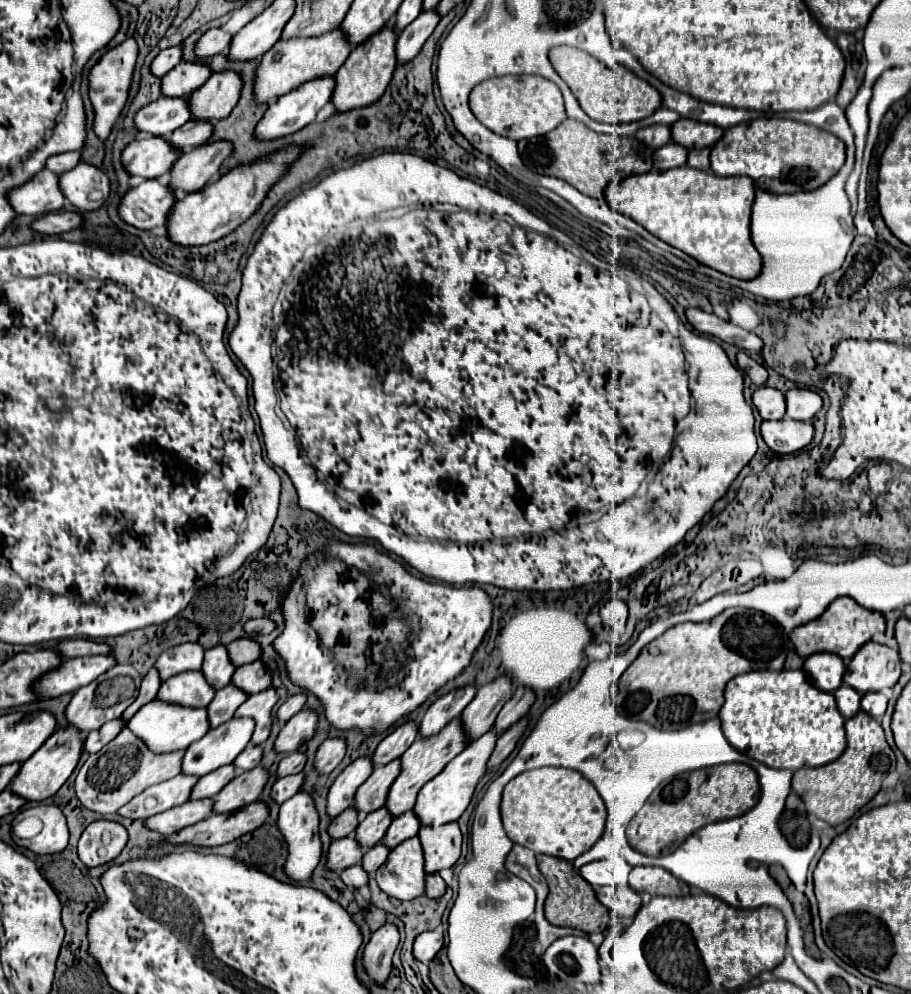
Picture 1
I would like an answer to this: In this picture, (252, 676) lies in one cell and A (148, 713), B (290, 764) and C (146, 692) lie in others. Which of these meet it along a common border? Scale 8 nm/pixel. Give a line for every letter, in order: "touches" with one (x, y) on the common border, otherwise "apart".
A: apart
B: apart
C: apart

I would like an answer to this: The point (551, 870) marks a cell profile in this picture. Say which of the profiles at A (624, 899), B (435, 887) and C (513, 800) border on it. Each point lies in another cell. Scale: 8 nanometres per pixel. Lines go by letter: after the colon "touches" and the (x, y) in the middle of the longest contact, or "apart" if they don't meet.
A: touches (599, 899)
B: apart
C: touches (554, 856)

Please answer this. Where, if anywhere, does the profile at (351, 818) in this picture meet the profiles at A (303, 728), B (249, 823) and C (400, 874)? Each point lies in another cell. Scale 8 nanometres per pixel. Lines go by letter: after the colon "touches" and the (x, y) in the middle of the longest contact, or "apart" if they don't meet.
A: apart
B: apart
C: apart

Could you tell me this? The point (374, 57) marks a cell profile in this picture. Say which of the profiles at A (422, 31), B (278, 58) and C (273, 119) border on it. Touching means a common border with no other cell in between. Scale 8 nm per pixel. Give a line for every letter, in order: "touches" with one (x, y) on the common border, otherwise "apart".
A: touches (395, 48)
B: touches (345, 60)
C: touches (334, 88)

